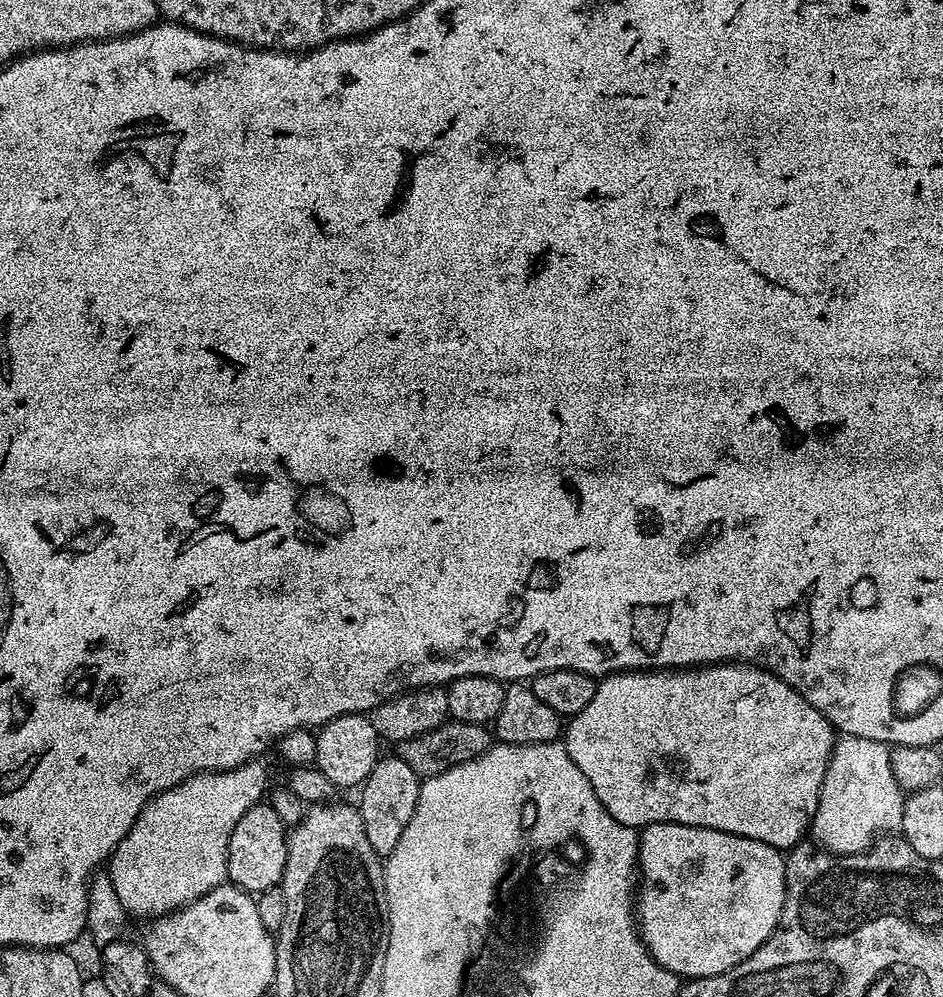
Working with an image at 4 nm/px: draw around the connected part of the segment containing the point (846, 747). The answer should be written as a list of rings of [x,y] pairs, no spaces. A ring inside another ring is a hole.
[[[841,735],[832,747],[832,757],[822,782],[818,810],[810,825],[810,834],[825,852],[835,852],[837,856],[849,856],[855,852],[867,852],[881,836],[897,831],[902,822],[906,793],[898,786],[894,770],[890,770],[889,745],[874,738]]]

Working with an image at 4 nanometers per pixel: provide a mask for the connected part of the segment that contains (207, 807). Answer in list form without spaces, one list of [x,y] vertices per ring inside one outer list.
[[[254,759],[226,772],[198,772],[148,801],[126,838],[112,853],[106,868],[106,875],[112,879],[114,894],[118,894],[118,902],[122,902],[125,912],[133,915],[167,915],[192,904],[228,880],[230,834],[234,834],[234,826],[238,826],[246,810],[261,803],[270,788],[268,772],[260,763],[259,759]]]

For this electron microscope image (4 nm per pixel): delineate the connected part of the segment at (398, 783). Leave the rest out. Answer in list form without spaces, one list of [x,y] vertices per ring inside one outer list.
[[[384,754],[376,761],[374,770],[370,770],[363,784],[359,785],[358,807],[362,826],[366,830],[370,846],[374,846],[374,850],[382,858],[389,856],[394,846],[398,846],[398,838],[402,838],[402,830],[406,830],[406,822],[410,822],[414,814],[421,783],[421,777],[416,776],[414,770],[406,766],[406,762],[402,762],[399,754]]]

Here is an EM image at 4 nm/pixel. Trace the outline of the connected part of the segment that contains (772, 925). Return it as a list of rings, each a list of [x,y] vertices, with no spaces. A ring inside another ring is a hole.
[[[648,824],[645,828],[639,829],[640,837],[640,859],[638,861],[638,891],[634,896],[634,915],[638,925],[640,939],[648,948],[648,952],[666,970],[674,975],[683,978],[685,981],[706,978],[714,974],[728,972],[738,962],[742,962],[774,934],[778,922],[782,918],[782,910],[786,902],[786,856],[783,851],[766,842],[758,842],[754,838],[726,834],[722,830],[710,830],[698,826],[686,826],[685,824]]]

